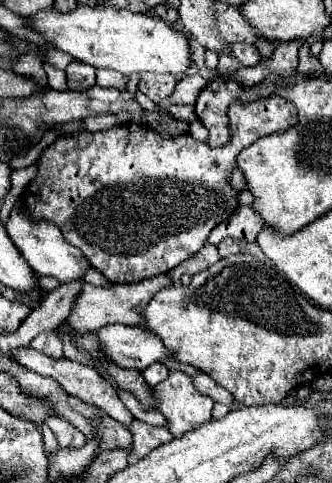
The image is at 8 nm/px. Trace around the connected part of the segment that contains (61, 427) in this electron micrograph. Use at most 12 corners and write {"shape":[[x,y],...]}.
{"shape":[[59,417],[43,421],[63,449],[81,449],[85,435]]}

